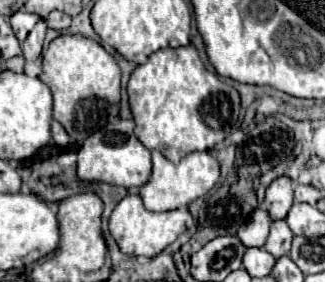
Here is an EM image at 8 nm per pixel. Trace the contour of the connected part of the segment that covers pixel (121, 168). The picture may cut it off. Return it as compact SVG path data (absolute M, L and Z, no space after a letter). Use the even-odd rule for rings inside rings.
M119 120L91 134L77 152L77 176L85 182L107 182L123 188L139 188L151 176L151 152L137 140L133 120Z

